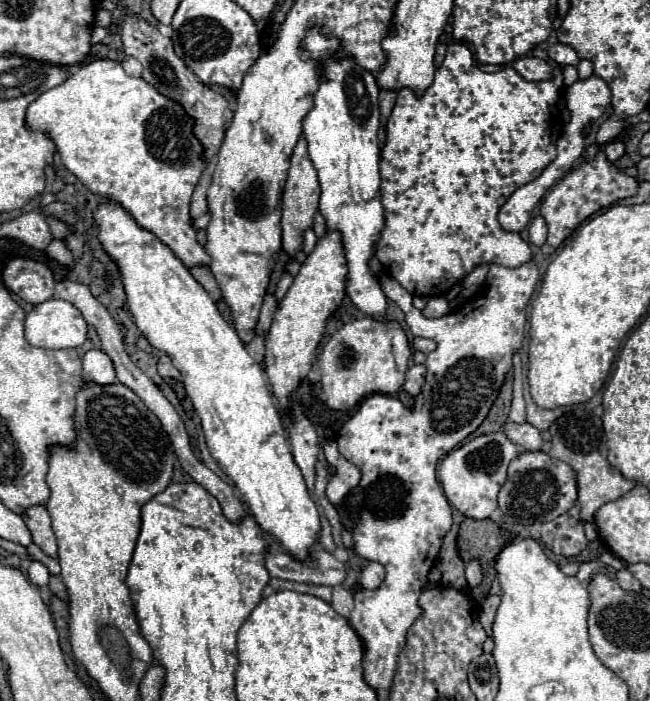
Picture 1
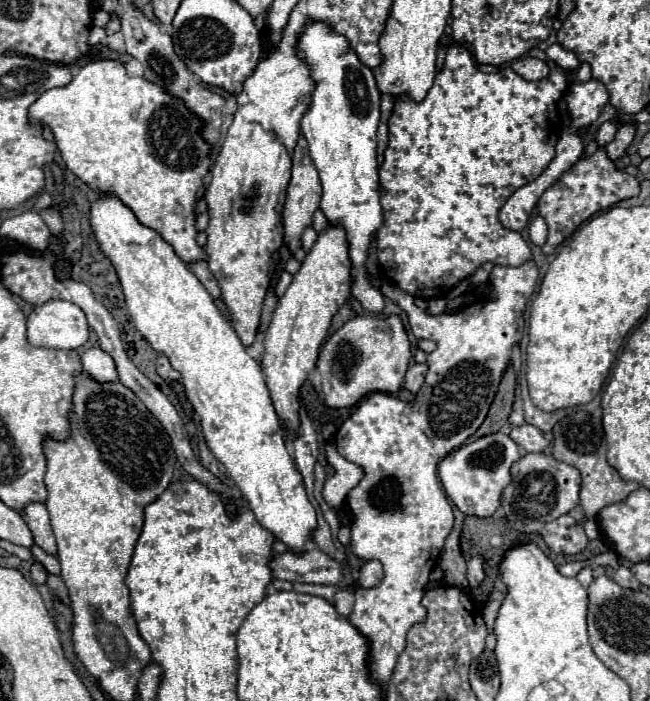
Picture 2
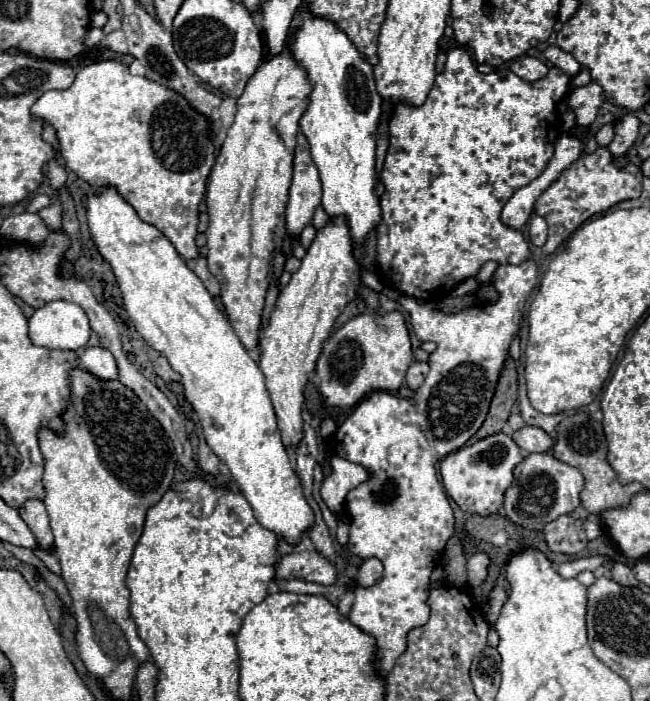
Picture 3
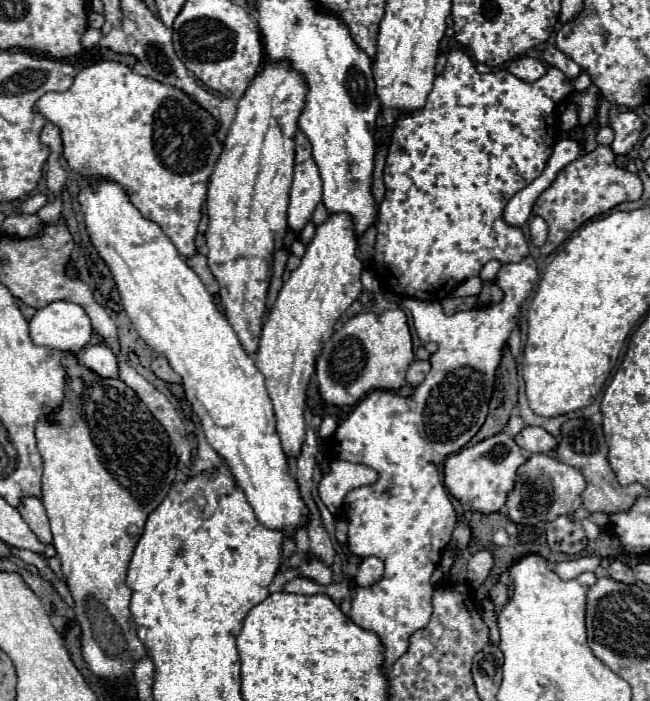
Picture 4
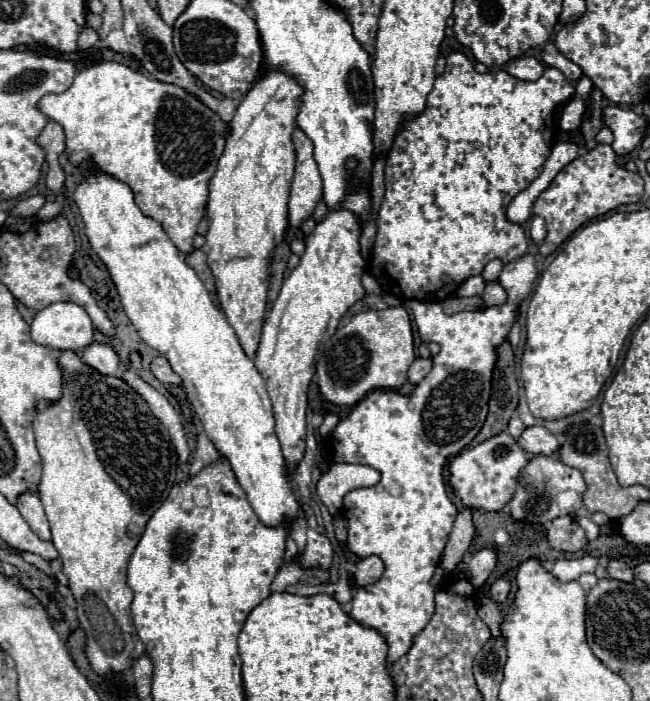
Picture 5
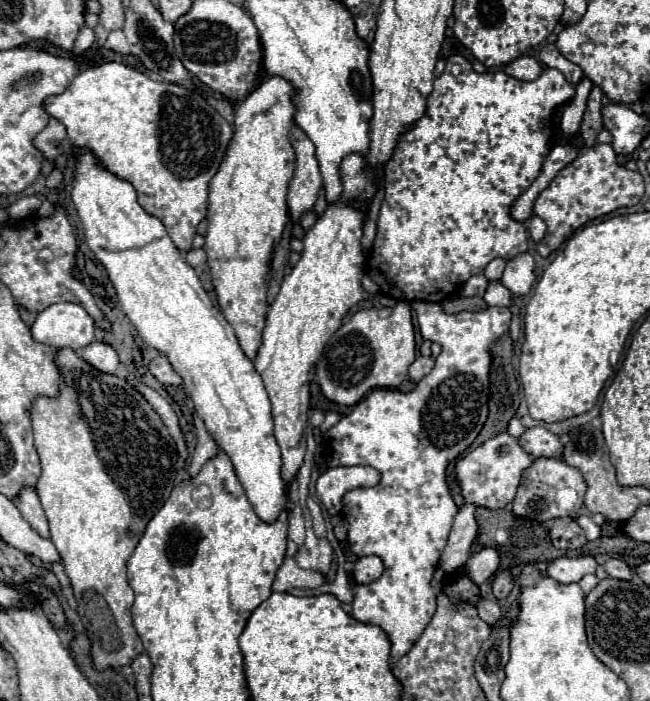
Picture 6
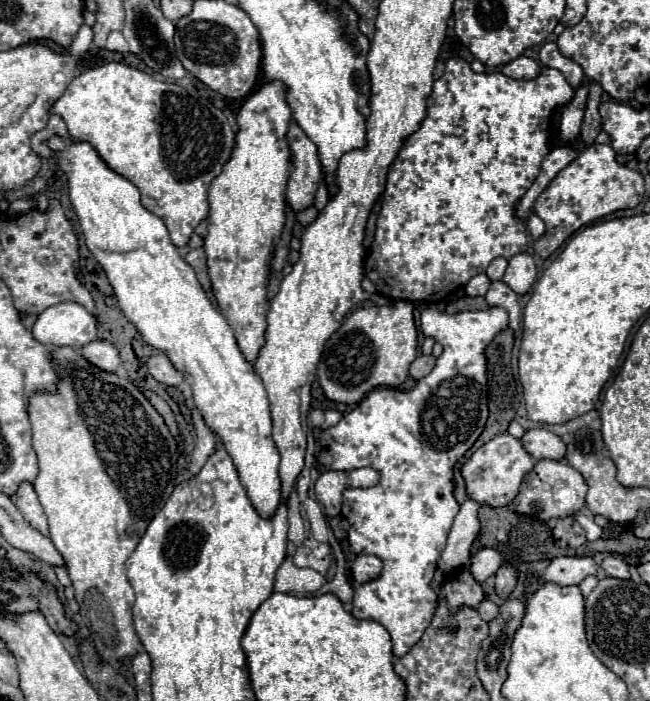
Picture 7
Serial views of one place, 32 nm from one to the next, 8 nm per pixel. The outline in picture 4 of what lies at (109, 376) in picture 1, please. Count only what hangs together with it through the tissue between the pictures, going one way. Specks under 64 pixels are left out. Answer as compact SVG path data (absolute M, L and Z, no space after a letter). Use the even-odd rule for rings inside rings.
M90 344L80 352L80 362L100 376L118 378L118 358L106 344Z

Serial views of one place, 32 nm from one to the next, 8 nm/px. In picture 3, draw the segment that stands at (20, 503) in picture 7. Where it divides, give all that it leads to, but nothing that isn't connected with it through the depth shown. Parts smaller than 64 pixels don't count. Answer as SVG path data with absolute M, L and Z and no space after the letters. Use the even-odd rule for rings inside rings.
M26 500L24 506L20 508L20 516L28 524L28 528L34 532L38 544L42 548L50 550L52 544L54 544L54 538L52 538L48 514L46 514L46 508L44 508L42 500Z

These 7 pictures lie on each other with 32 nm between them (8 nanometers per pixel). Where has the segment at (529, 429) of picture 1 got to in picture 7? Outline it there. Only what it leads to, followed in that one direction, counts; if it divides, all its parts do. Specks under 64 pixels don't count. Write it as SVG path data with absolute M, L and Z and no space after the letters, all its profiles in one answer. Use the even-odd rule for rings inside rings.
M546 428L528 430L522 438L522 444L534 460L564 460L566 456L564 440Z

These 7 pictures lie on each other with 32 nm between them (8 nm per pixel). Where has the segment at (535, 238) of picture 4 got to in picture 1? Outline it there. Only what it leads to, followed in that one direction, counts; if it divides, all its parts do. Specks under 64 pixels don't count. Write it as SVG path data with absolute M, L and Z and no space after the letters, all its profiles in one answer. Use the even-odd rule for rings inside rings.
M536 216L534 220L531 220L528 225L529 242L536 244L536 246L542 246L546 242L546 222L542 216Z

